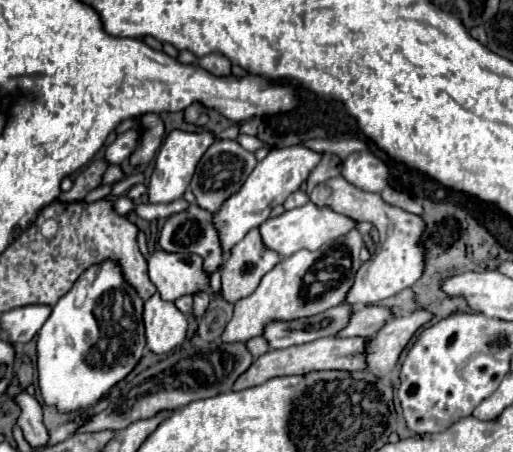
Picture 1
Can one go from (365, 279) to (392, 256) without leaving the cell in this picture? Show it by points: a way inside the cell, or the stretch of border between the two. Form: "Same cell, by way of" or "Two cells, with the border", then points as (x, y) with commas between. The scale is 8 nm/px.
Same cell, by way of (381, 271)

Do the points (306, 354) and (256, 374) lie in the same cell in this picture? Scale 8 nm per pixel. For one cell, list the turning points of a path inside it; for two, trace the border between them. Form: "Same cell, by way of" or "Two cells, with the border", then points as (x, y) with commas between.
Same cell, by way of (282, 369)

